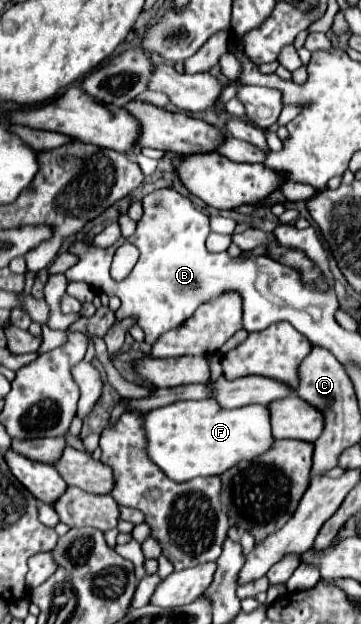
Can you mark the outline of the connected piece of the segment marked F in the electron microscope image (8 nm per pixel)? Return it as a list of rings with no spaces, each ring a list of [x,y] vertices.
[[[184,400],[156,410],[142,418],[146,454],[174,482],[188,482],[198,476],[220,476],[240,460],[252,460],[272,446],[268,408],[260,404],[220,410],[214,400]]]

